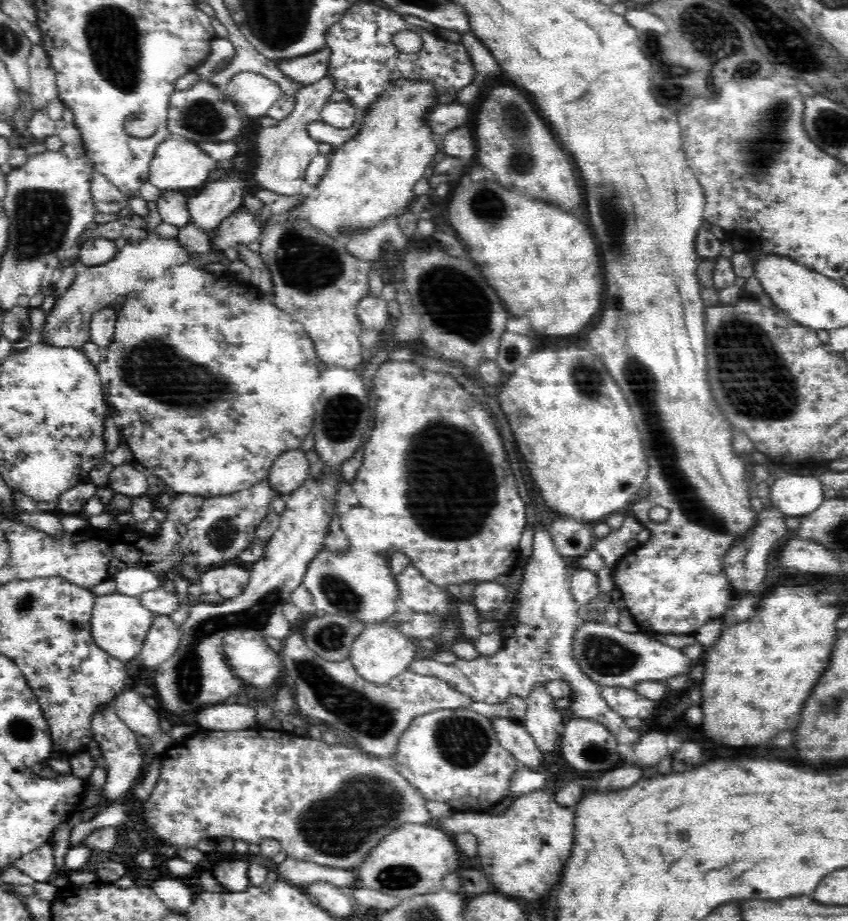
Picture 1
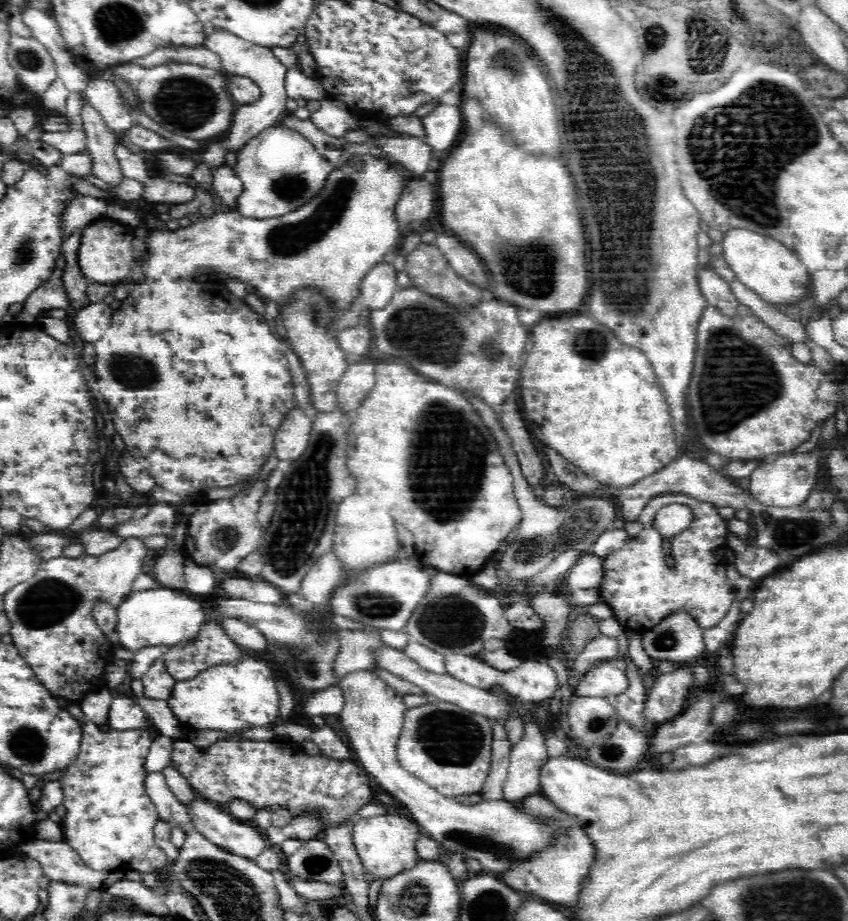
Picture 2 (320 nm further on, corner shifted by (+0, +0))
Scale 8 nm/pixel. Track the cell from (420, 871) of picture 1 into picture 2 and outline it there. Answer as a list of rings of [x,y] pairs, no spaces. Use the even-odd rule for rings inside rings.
[[[378,815],[357,820],[352,828],[354,848],[358,858],[369,879],[382,879],[383,881],[395,878],[404,871],[411,871],[422,863],[418,846],[427,834],[423,832],[414,820],[399,815]]]

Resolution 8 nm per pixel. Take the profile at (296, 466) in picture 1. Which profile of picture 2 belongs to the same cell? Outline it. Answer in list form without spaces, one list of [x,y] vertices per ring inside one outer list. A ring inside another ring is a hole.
[[[296,409],[276,431],[273,438],[273,454],[282,463],[295,463],[309,447],[313,417]]]

